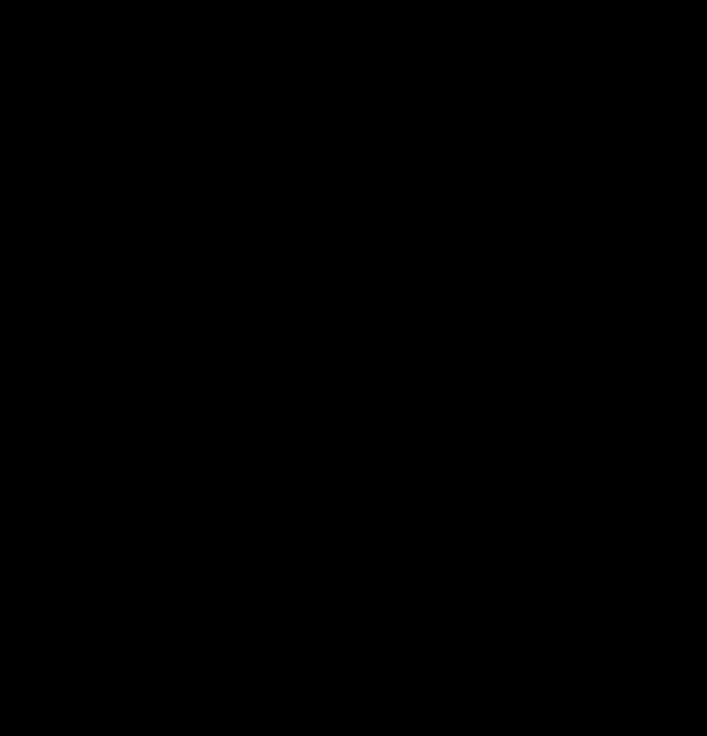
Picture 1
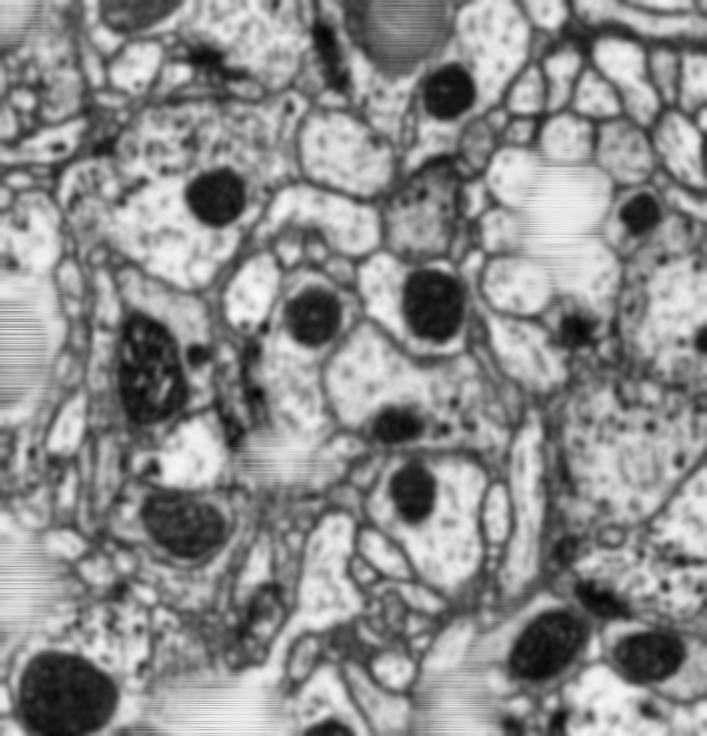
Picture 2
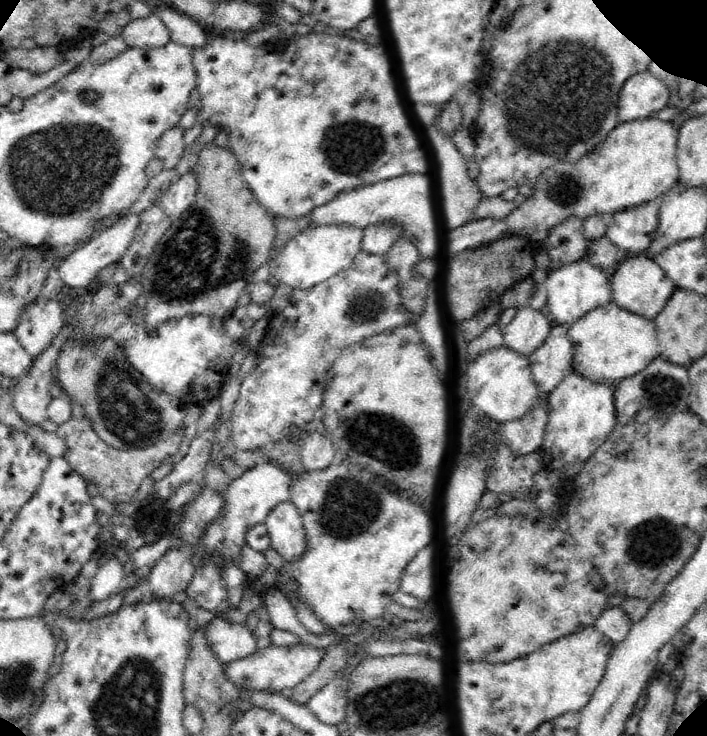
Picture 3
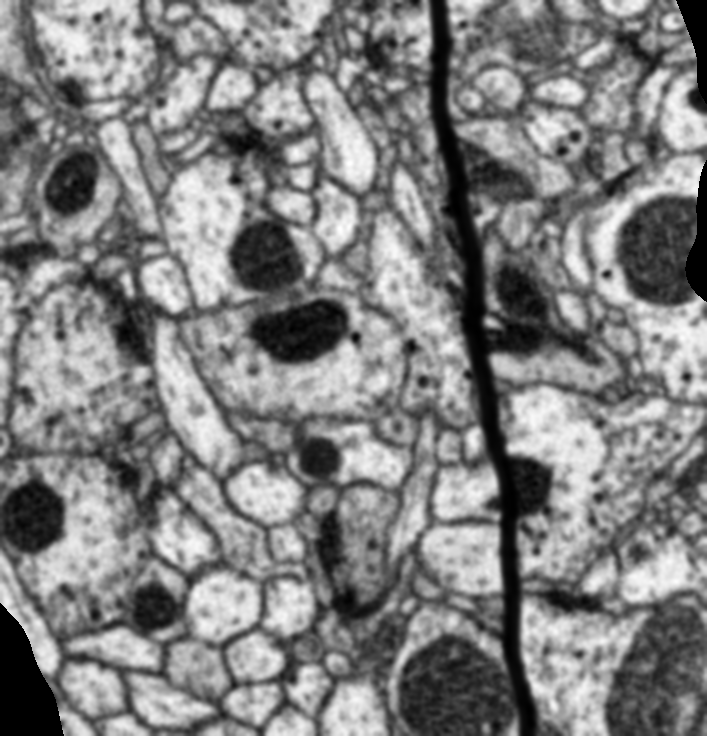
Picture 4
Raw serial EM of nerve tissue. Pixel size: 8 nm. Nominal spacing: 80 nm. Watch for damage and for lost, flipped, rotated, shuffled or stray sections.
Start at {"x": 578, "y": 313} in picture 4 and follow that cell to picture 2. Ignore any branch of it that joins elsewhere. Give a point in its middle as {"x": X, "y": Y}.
{"x": 109, "y": 309}

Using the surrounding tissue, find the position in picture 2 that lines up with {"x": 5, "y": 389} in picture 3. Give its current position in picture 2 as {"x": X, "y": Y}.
{"x": 68, "y": 575}

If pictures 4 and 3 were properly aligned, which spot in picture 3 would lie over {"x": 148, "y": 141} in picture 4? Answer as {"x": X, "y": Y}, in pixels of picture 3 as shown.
{"x": 315, "y": 672}

